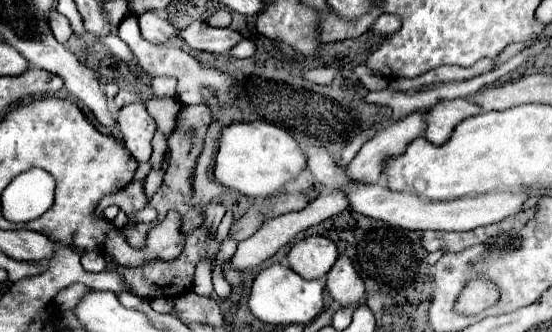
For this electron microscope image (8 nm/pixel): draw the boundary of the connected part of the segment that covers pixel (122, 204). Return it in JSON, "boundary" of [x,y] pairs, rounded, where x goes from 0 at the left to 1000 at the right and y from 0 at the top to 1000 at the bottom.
{"boundary":[[[239,545],[225,569],[203,581],[203,587],[192,587],[178,617],[178,642],[185,642],[185,630],[196,617],[214,617],[232,648],[232,678],[236,684],[246,678],[250,672],[246,642],[254,630],[261,630],[261,617],[264,617],[264,587],[257,587],[257,551]]]}

